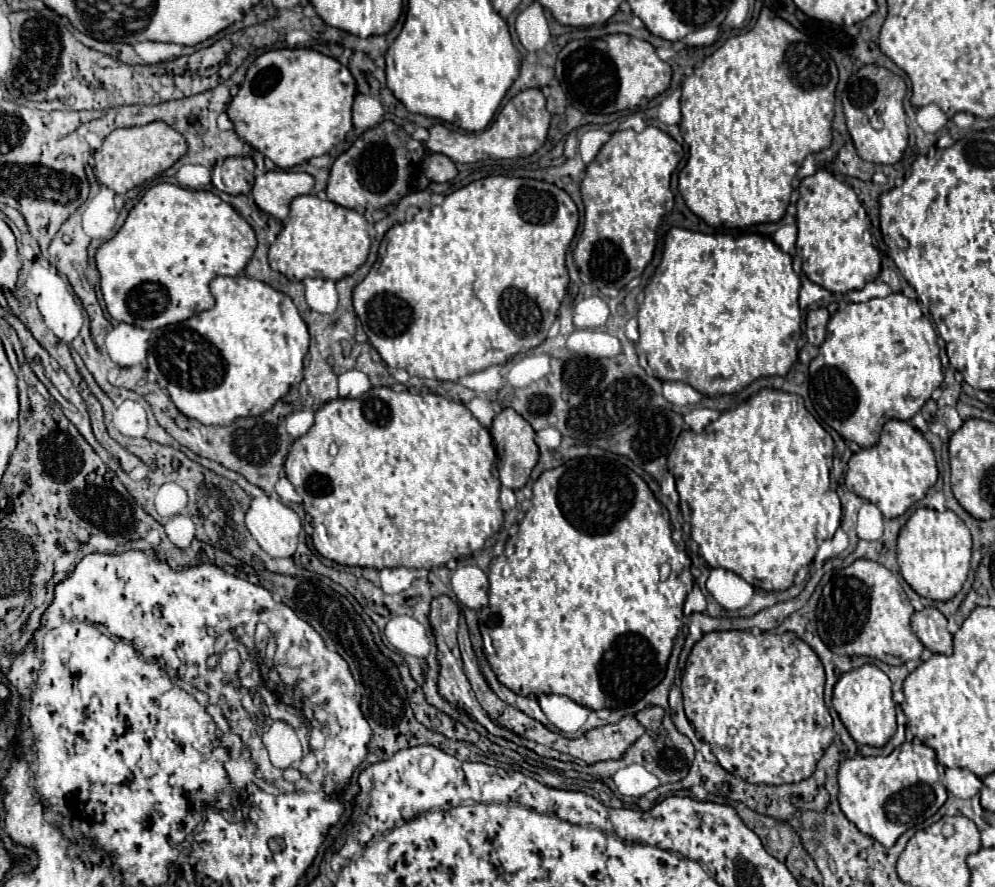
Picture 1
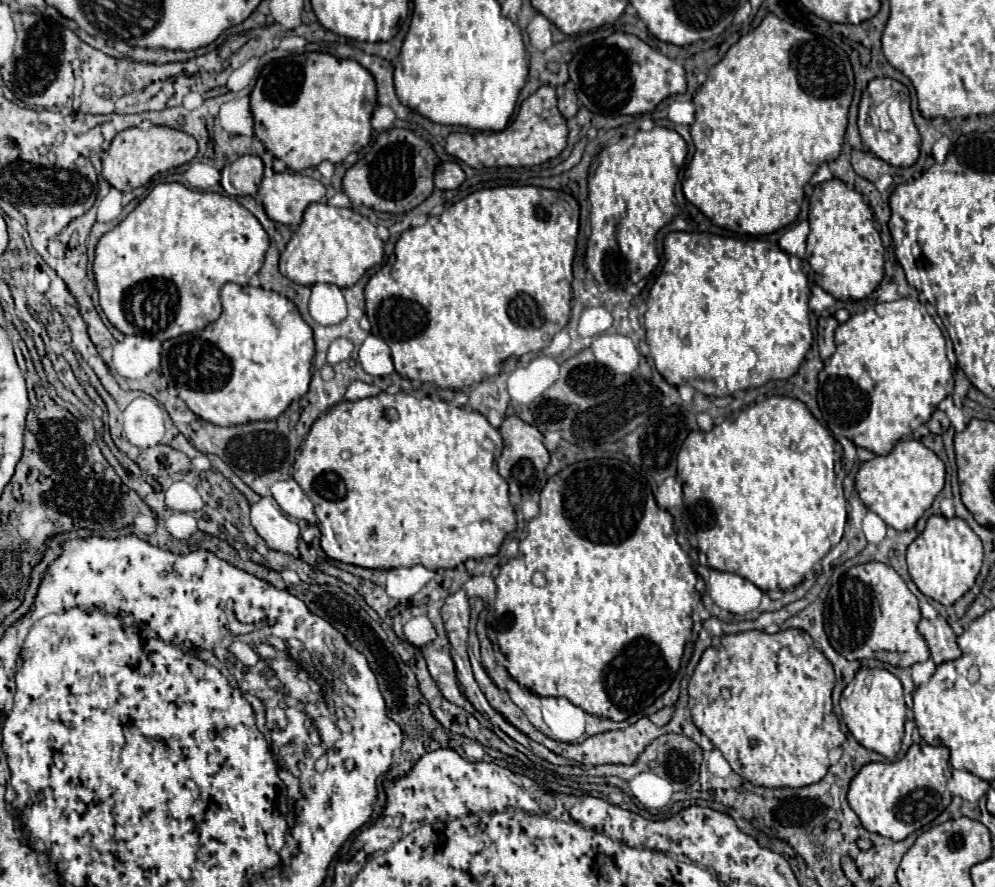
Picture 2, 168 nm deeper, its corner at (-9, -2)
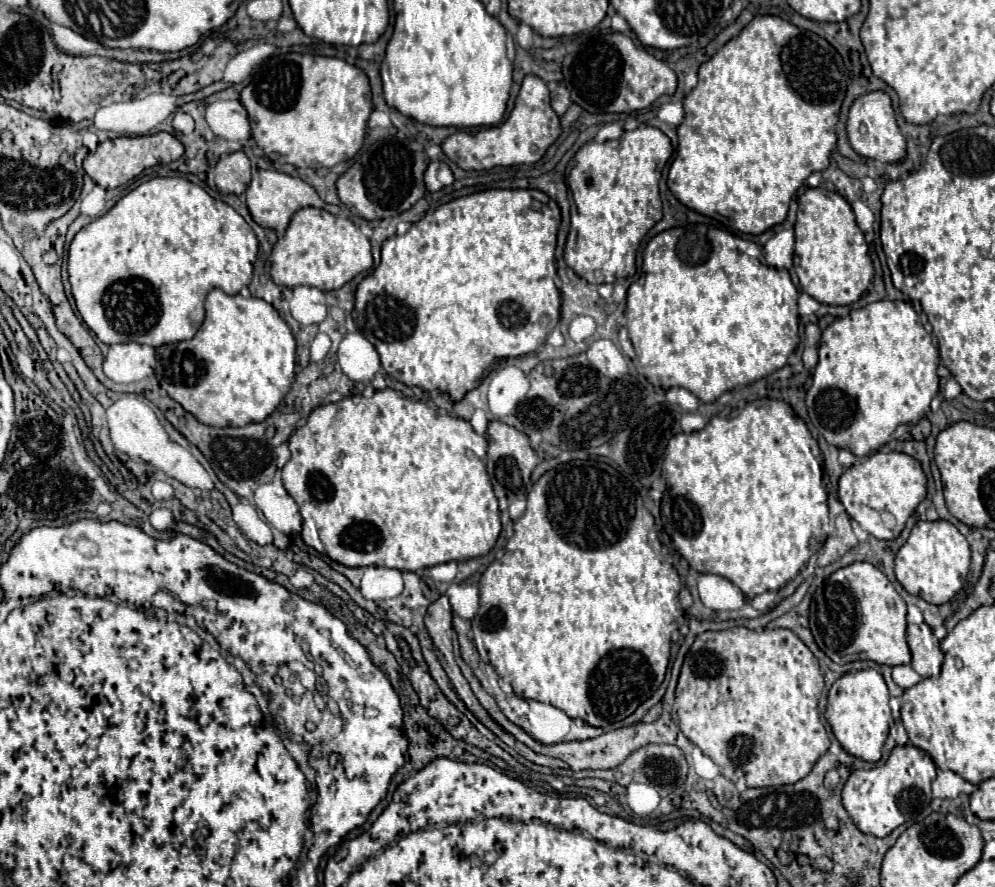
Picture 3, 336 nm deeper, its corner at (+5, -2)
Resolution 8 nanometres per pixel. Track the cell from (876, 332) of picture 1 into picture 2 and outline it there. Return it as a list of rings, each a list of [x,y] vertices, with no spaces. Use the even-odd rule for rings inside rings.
[[[898,298],[888,304],[878,302],[840,324],[836,328],[836,352],[818,374],[818,406],[830,432],[874,454],[888,454],[900,438],[910,436],[918,426],[928,422],[938,402],[952,394],[952,390],[954,376],[946,358],[944,334],[926,312],[926,306],[910,298]]]

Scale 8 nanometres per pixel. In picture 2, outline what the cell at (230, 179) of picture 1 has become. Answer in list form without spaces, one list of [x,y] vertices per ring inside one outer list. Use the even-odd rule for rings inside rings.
[[[240,156],[221,171],[221,186],[230,196],[256,196],[264,164],[258,156]]]

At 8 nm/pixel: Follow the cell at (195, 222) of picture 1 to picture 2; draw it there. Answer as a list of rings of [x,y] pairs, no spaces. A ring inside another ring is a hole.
[[[180,182],[158,184],[114,230],[104,234],[96,246],[94,274],[100,306],[122,334],[148,336],[164,342],[186,332],[202,330],[222,312],[220,288],[226,282],[246,286],[262,268],[268,244],[268,234],[262,224],[234,198],[192,190]]]

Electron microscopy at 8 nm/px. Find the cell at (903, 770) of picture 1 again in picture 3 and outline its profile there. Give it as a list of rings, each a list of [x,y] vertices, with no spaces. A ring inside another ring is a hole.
[[[896,746],[890,752],[886,764],[876,766],[872,770],[854,770],[842,790],[842,802],[854,824],[864,832],[878,838],[888,836],[894,828],[906,824],[914,816],[918,816],[932,800],[930,782],[936,776],[936,766],[930,756],[912,746]]]

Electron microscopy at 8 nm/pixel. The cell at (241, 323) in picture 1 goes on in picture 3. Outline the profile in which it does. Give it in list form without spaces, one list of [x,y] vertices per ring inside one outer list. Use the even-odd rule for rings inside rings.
[[[212,290],[206,296],[206,318],[194,338],[156,350],[160,386],[202,424],[224,428],[264,422],[294,382],[296,342],[288,324],[260,298],[228,296]]]

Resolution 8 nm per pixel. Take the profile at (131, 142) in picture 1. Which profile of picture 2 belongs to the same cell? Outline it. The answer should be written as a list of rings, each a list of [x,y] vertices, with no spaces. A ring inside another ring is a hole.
[[[152,126],[148,130],[142,128],[126,128],[120,132],[106,154],[106,160],[102,162],[102,176],[108,180],[110,186],[114,186],[120,192],[132,192],[144,184],[150,182],[154,174],[178,168],[186,162],[190,162],[198,152],[196,140],[180,130],[166,128],[166,126]]]

